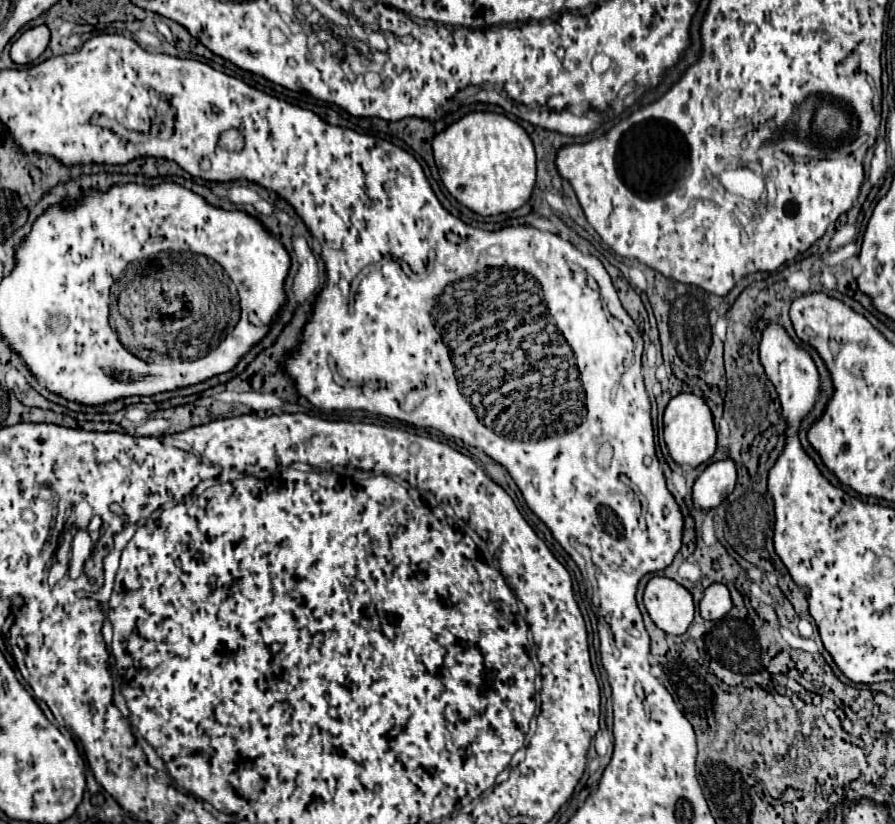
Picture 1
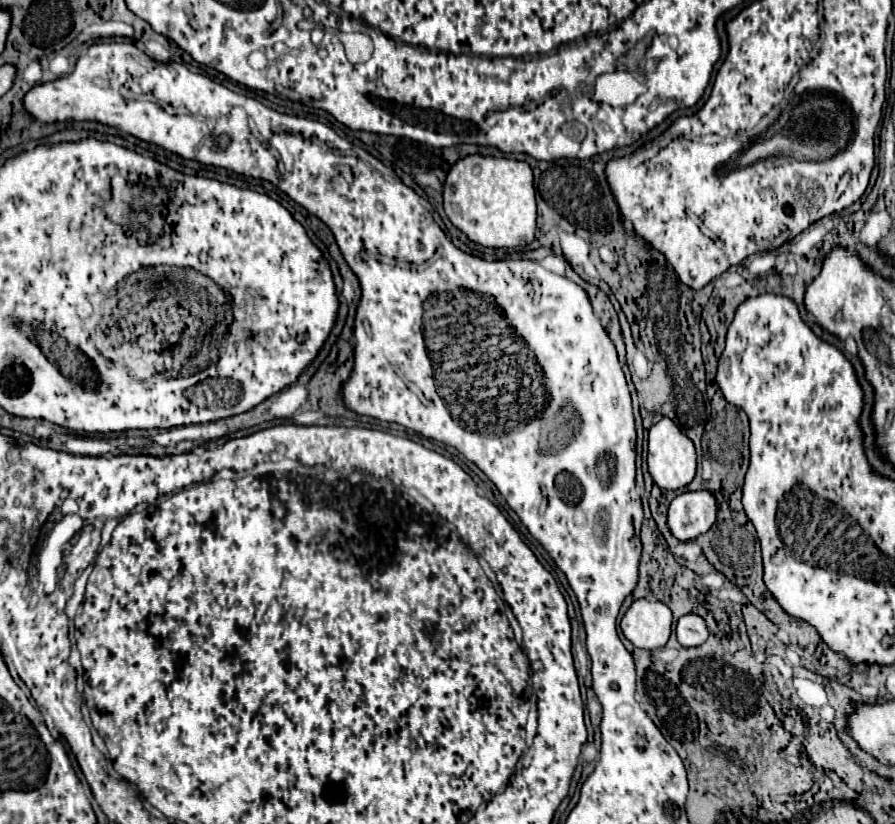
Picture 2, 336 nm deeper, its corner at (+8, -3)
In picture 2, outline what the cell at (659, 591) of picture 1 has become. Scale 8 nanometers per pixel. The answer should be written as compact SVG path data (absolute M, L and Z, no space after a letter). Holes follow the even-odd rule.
M639 598L625 612L621 630L637 648L657 650L663 648L671 636L671 620L673 614L667 604Z

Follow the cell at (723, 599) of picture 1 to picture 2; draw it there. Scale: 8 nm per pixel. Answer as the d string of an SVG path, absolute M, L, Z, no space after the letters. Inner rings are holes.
M685 614L685 616L681 616L679 622L677 622L675 632L677 632L677 640L683 646L699 646L709 636L707 622L699 614Z

